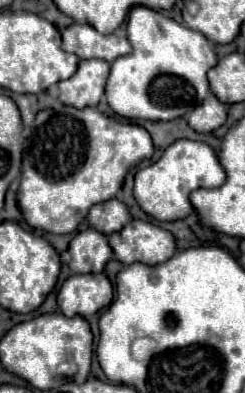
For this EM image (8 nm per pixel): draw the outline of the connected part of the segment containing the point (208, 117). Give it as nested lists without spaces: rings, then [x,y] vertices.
[[[209,94],[189,116],[189,126],[195,132],[213,132],[227,118],[227,106]]]

